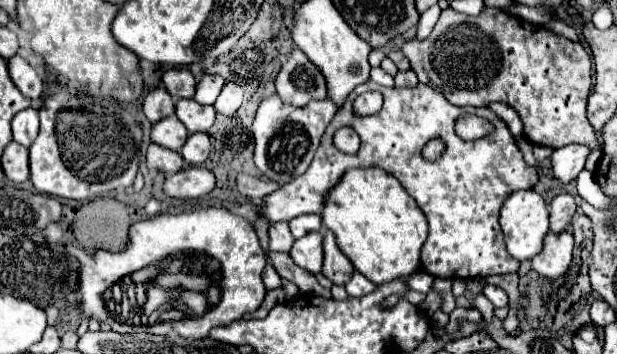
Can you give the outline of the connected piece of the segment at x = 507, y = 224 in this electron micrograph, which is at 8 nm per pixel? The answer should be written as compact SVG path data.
M534 190L512 192L500 210L500 226L506 238L506 248L516 260L530 260L542 250L542 240L548 232L548 210L542 196Z

